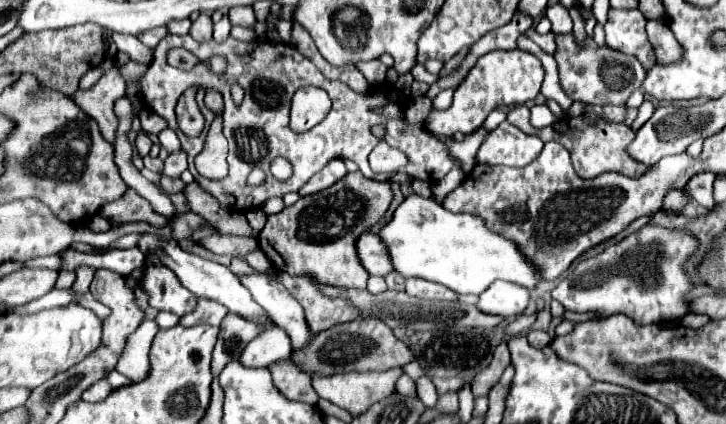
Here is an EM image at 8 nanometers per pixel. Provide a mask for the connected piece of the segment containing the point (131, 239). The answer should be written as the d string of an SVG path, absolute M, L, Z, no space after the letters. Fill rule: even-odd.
M133 233L125 235L124 237L121 237L110 247L110 249L104 249L103 251L110 251L115 248L132 248L135 247L138 243L138 240L140 239L141 234L140 233Z

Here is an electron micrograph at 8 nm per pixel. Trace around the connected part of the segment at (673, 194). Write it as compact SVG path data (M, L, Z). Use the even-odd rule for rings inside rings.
M672 189L666 193L664 197L664 205L662 205L662 213L680 213L682 207L690 201L690 197L682 191L682 189Z

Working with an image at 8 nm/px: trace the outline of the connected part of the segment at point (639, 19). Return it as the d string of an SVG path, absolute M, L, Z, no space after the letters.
M610 9L606 31L606 45L620 53L636 57L644 69L652 69L656 63L652 45L644 31L646 19L638 9Z

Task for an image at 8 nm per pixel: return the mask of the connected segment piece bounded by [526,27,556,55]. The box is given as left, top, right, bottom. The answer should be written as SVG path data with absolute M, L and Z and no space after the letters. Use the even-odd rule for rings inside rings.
M532 27L532 29L526 31L526 35L528 35L536 45L540 45L540 49L542 49L544 53L548 53L548 55L556 53L556 35L554 35L552 31L550 31L548 35L538 35L538 33L534 31L534 27Z

